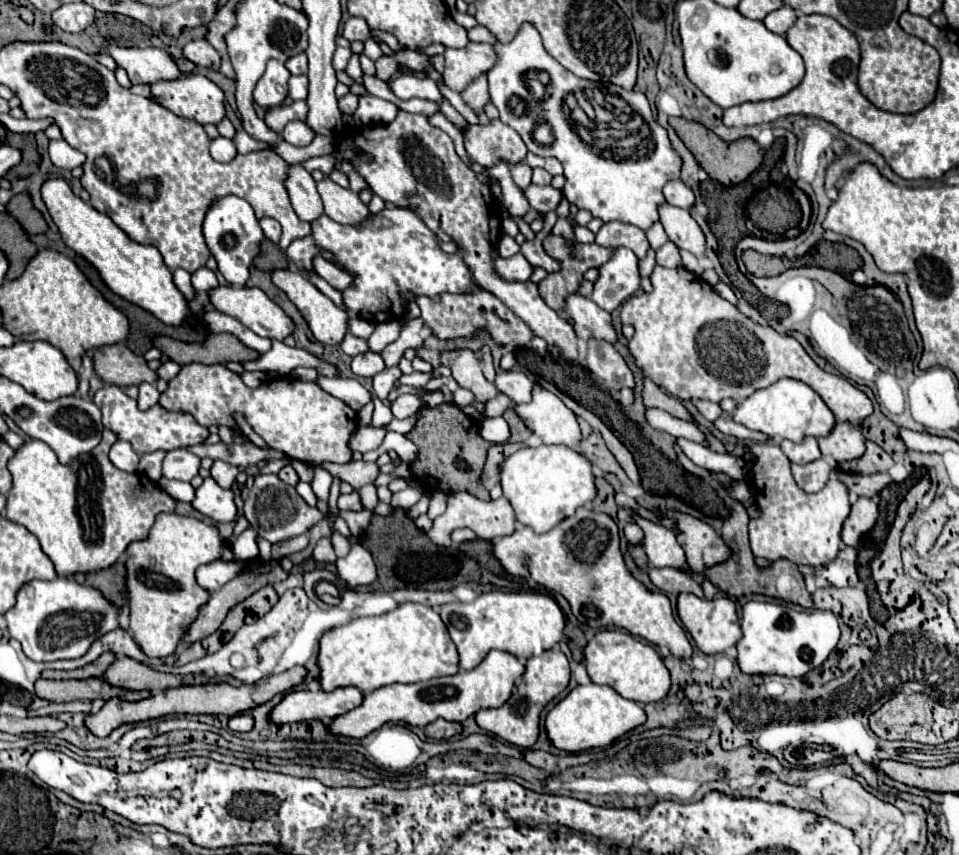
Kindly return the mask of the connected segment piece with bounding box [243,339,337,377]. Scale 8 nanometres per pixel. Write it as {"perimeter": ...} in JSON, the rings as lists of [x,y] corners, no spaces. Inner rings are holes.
{"perimeter":[[[273,339],[271,341],[273,347],[263,353],[255,363],[245,363],[245,371],[277,371],[277,373],[291,373],[295,367],[315,367],[319,369],[323,375],[327,377],[337,377],[337,369],[323,361],[317,359],[315,355],[307,353],[305,349],[297,349],[297,347],[287,347],[283,341]]]}

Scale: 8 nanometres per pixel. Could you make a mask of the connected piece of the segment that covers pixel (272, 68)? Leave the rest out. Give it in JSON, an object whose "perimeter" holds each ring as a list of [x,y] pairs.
{"perimeter":[[[271,59],[267,63],[267,69],[263,73],[263,77],[259,79],[253,97],[255,103],[259,103],[261,107],[275,107],[281,105],[283,99],[287,97],[287,81],[289,81],[289,71],[285,69],[283,63]]]}

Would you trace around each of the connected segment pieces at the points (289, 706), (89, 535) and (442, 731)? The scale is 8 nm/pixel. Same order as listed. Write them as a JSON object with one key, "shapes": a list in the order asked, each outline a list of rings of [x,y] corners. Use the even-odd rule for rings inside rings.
{"shapes":[[[[341,687],[331,693],[325,691],[291,691],[273,711],[271,721],[281,723],[297,723],[311,719],[327,719],[333,721],[339,715],[349,713],[351,709],[363,703],[363,691],[359,687]]],[[[103,431],[101,443],[85,453],[85,457],[79,457],[73,461],[73,467],[61,465],[53,449],[39,441],[39,439],[27,439],[9,459],[9,471],[13,475],[13,489],[7,497],[7,517],[23,527],[27,527],[41,543],[45,555],[53,561],[55,571],[59,575],[65,573],[91,573],[99,569],[111,567],[129,547],[133,541],[143,541],[149,535],[149,529],[155,523],[155,517],[159,513],[173,513],[175,511],[175,499],[167,495],[163,489],[157,487],[147,475],[143,473],[127,473],[117,469],[109,461],[109,449],[117,441],[117,435],[113,431]]],[[[435,721],[435,723],[429,723],[427,727],[423,727],[423,733],[429,737],[429,739],[451,739],[453,735],[461,733],[461,725],[459,723],[449,723],[449,721]]]]}

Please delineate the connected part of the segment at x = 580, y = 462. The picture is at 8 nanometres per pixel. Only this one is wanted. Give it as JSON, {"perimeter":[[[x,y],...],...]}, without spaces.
{"perimeter":[[[565,445],[519,449],[501,465],[501,485],[517,521],[537,533],[551,531],[557,523],[575,515],[581,505],[593,501],[597,495],[591,463],[581,453]]]}

